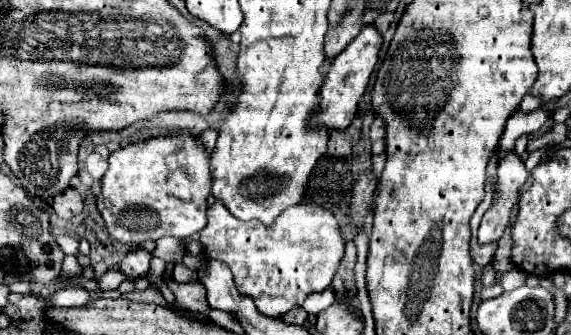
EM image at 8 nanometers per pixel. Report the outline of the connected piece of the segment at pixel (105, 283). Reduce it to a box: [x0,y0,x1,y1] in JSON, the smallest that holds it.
[98,270,138,290]

